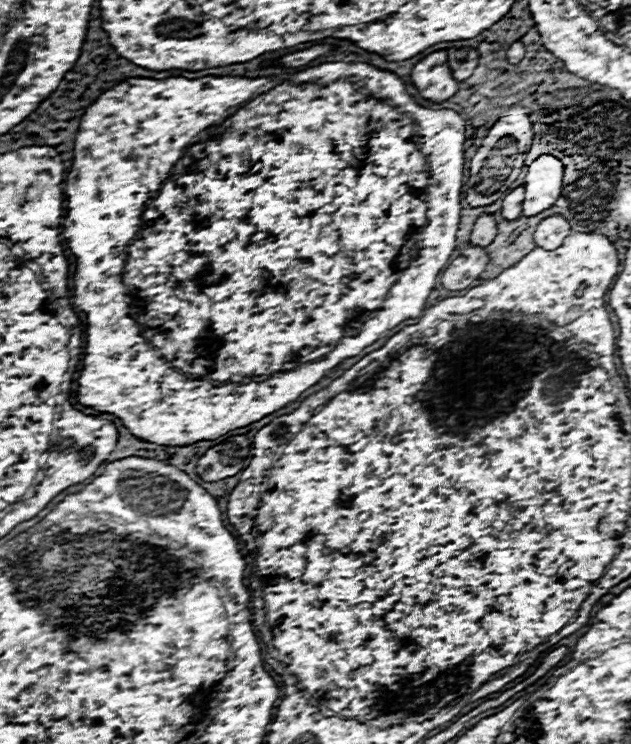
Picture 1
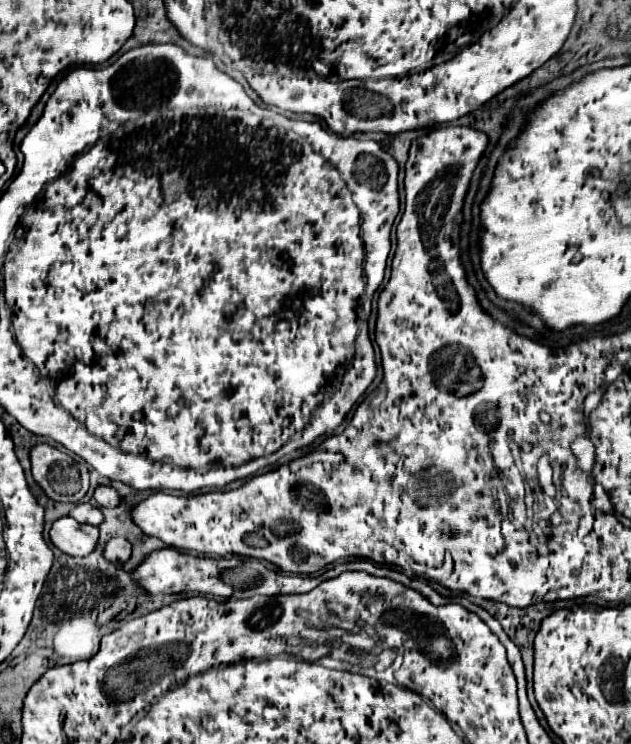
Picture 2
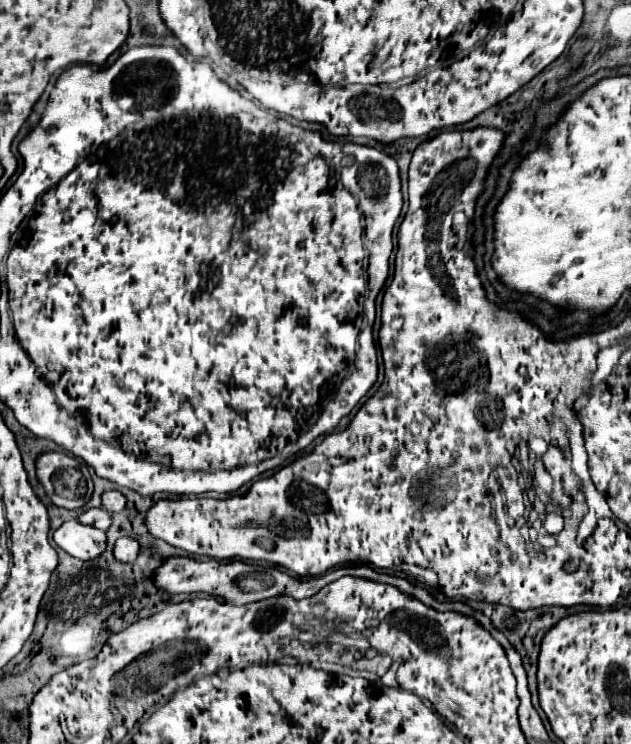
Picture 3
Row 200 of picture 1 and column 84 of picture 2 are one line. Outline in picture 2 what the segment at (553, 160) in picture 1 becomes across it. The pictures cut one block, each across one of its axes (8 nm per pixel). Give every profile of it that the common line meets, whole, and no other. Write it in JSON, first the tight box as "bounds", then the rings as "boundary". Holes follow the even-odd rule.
{"bounds":[50,518,98,556],"boundary":[[[58,518],[50,528],[50,542],[70,556],[86,556],[98,542],[98,528],[74,522],[74,518]]]}

